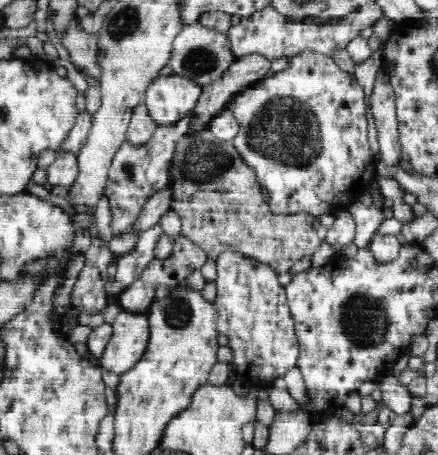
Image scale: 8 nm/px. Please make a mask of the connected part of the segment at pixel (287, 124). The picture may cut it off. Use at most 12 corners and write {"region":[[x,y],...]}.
{"region":[[304,51],[238,93],[273,217],[336,215],[377,176],[364,89]]}

